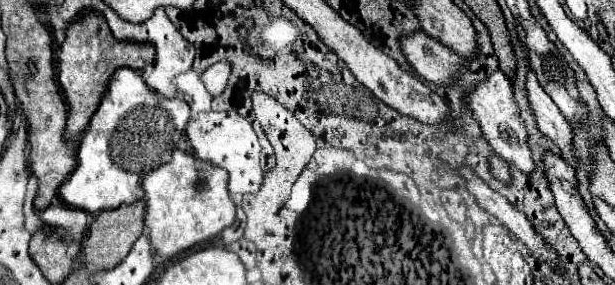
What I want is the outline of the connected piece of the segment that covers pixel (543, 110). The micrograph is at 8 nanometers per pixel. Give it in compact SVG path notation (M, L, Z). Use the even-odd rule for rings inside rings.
M529 58L527 60L527 100L531 106L531 112L535 116L535 122L539 126L539 130L551 138L559 148L561 148L561 156L573 166L577 168L577 162L573 158L573 136L571 136L571 128L567 124L567 120L563 118L563 114L559 112L559 108L555 106L555 102L545 94L545 90L539 86L535 72L531 70Z

